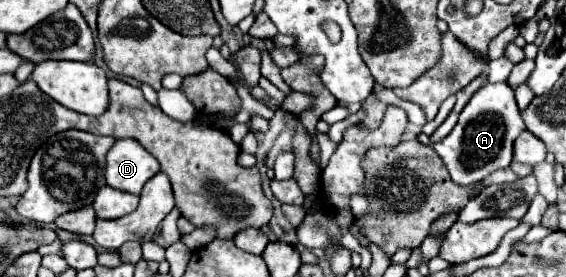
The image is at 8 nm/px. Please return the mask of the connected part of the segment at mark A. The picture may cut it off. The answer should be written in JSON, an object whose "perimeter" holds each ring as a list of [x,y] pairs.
{"perimeter":[[[486,84],[464,106],[454,130],[432,148],[444,160],[450,178],[460,186],[468,186],[500,168],[508,168],[512,162],[512,144],[524,130],[526,126],[520,118],[514,90],[508,84]]]}

